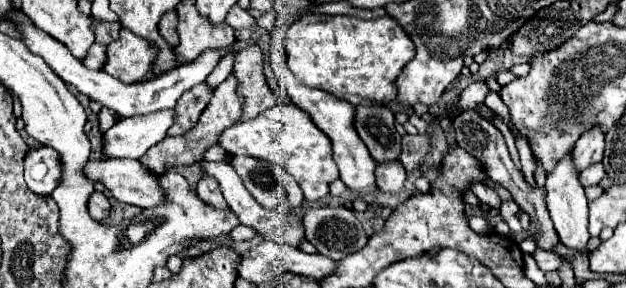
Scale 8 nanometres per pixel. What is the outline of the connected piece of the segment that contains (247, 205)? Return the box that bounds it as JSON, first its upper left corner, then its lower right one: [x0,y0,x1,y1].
[201,161,303,247]

